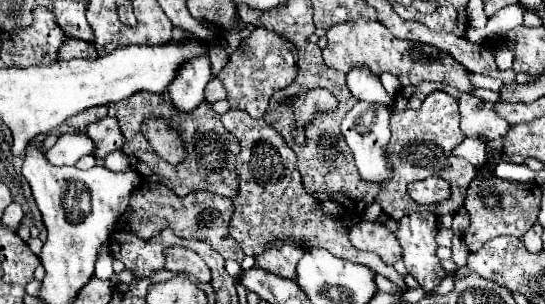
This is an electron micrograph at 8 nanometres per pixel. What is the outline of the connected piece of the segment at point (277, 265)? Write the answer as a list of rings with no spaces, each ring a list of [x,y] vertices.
[[[286,244],[280,248],[270,248],[264,254],[260,254],[256,258],[256,264],[276,276],[294,280],[294,270],[296,270],[296,264],[302,258],[302,254],[304,254],[304,250],[300,250],[298,246]]]

